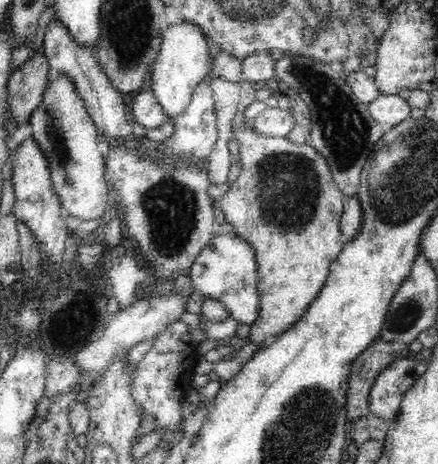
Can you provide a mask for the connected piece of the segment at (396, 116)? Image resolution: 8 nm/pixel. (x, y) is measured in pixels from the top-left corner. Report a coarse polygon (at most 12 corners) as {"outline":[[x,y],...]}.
{"outline":[[380,94],[367,105],[383,127],[410,117],[409,102],[396,95]]}

